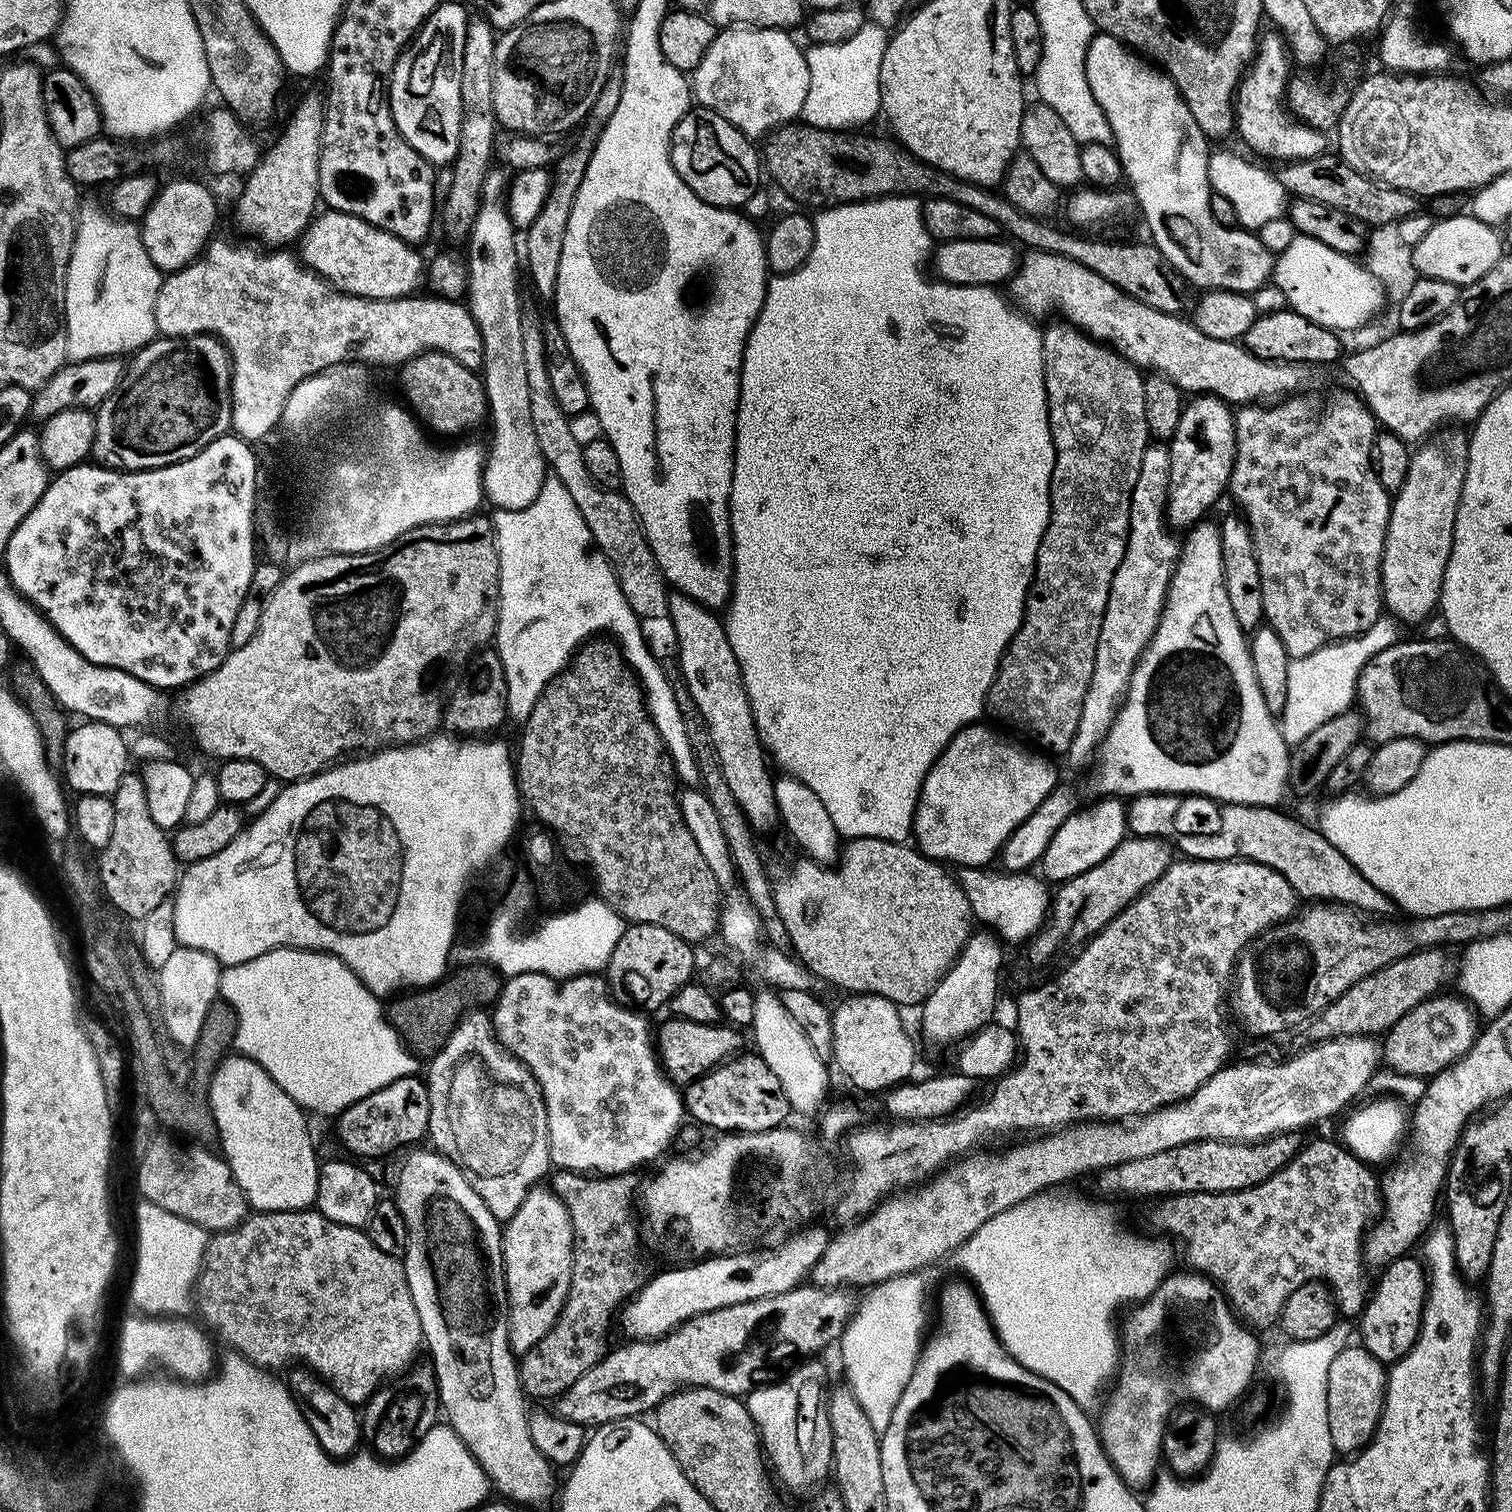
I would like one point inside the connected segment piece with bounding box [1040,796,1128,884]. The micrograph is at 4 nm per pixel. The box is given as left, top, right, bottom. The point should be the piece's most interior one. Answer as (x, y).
(1087, 836)

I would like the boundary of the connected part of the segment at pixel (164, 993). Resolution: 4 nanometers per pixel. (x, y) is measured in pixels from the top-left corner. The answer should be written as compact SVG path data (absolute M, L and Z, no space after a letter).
M177 946L166 964L159 968L160 1016L168 1036L180 1048L192 1050L198 1042L202 1022L210 1004L220 996L220 973L222 965L202 950Z

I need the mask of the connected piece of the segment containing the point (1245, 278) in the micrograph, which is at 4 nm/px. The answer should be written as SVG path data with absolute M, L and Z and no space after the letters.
M1105 32L1093 35L1089 42L1084 70L1090 94L1094 94L1098 106L1102 106L1102 114L1106 114L1106 122L1110 122L1114 151L1120 159L1123 179L1126 184L1128 180L1127 187L1134 197L1135 207L1144 215L1144 224L1152 235L1149 236L1151 243L1189 285L1197 284L1200 290L1256 294L1264 283L1269 283L1274 253L1260 241L1259 235L1249 229L1220 225L1215 220L1210 208L1213 191L1208 182L1210 140L1194 122L1194 114L1190 114L1174 81L1143 55Z

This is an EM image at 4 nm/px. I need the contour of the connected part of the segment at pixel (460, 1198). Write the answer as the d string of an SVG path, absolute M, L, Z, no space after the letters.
M420 1146L415 1150L409 1151L412 1153L401 1162L400 1173L396 1176L396 1193L394 1193L394 1199L396 1209L402 1214L404 1225L408 1231L408 1239L406 1241L406 1247L408 1249L402 1253L404 1273L406 1274L406 1282L408 1283L410 1298L412 1299L412 1311L420 1323L420 1335L423 1343L426 1345L426 1352L428 1348L429 1354L432 1355L430 1367L436 1374L436 1395L439 1399L443 1415L445 1417L448 1415L446 1417L447 1423L458 1434L460 1441L470 1450L472 1457L482 1466L482 1470L488 1475L491 1487L495 1491L497 1488L504 1495L501 1497L507 1498L509 1501L515 1502L520 1506L523 1506L523 1504L544 1504L552 1495L552 1499L557 1495L557 1469L540 1453L538 1446L534 1446L534 1438L530 1438L530 1426L528 1425L530 1407L528 1408L527 1402L529 1403L529 1401L526 1399L524 1387L520 1385L519 1371L488 1372L488 1368L502 1367L512 1352L512 1347L508 1341L508 1287L506 1286L506 1278L504 1277L504 1237L502 1235L501 1221L497 1220L494 1214L490 1214L486 1202L482 1202L482 1198L478 1198L478 1194L474 1194L470 1182L466 1182L466 1178L458 1170L458 1166L451 1164L439 1152L429 1150L427 1147L425 1148L424 1146Z

